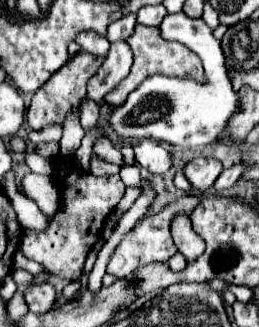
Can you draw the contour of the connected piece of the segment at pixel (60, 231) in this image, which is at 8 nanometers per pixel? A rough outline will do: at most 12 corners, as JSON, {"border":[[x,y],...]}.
{"border":[[72,166],[56,172],[60,210],[20,252],[62,280],[86,254],[126,186]]}

